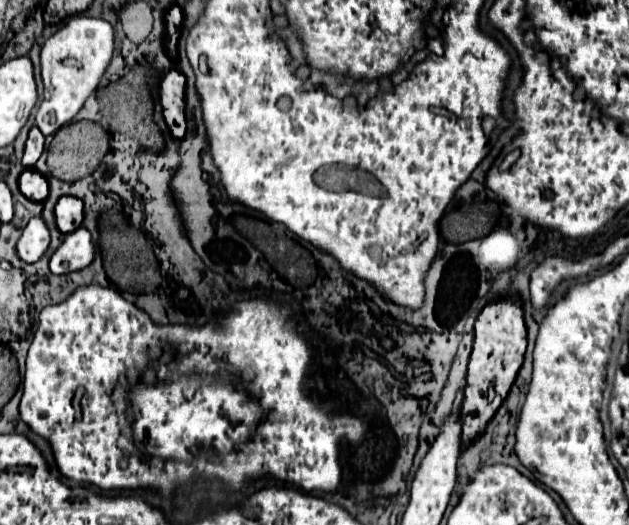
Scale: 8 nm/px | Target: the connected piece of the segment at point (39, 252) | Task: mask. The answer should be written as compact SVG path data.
M32 217L30 223L26 225L22 237L18 239L18 257L24 259L26 263L38 261L50 245L50 231L46 227L46 221L42 217Z

